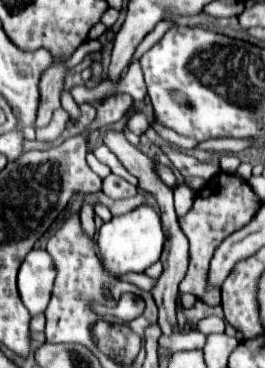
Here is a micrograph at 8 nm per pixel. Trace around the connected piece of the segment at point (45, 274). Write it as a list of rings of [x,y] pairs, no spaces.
[[[33,249],[19,269],[19,295],[31,315],[45,311],[53,281],[57,277],[55,263],[45,249]]]

